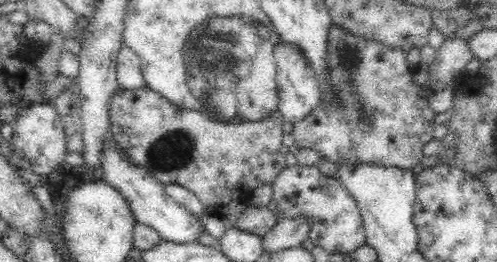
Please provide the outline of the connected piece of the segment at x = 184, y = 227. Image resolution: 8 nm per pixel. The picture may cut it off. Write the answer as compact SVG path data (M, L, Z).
M111 134L104 140L104 148L100 154L100 168L103 182L108 183L128 203L137 223L152 227L160 233L162 240L176 244L198 243L200 233L206 233L197 216L190 214L183 206L176 204L165 192L165 186L158 183L144 168L137 166L128 159L128 156L113 142Z

